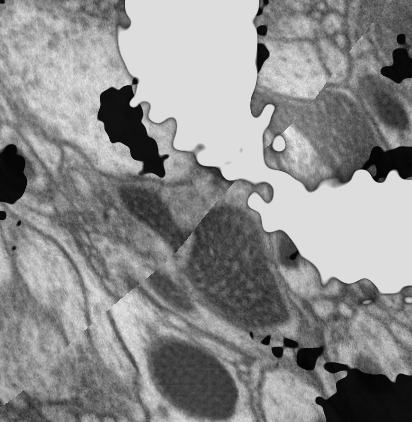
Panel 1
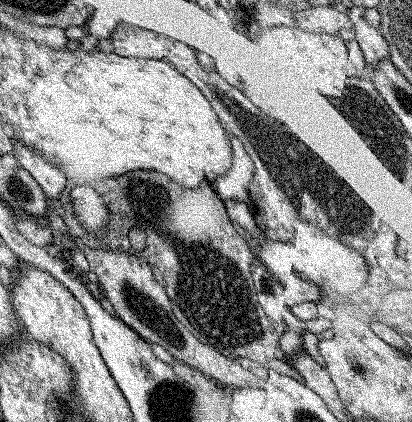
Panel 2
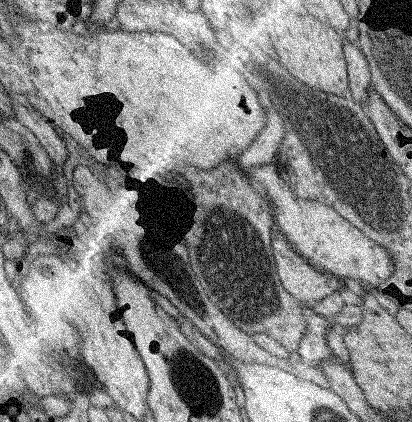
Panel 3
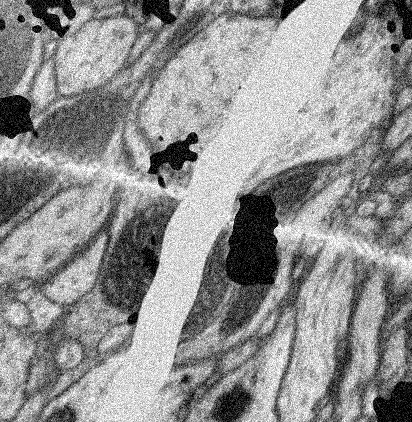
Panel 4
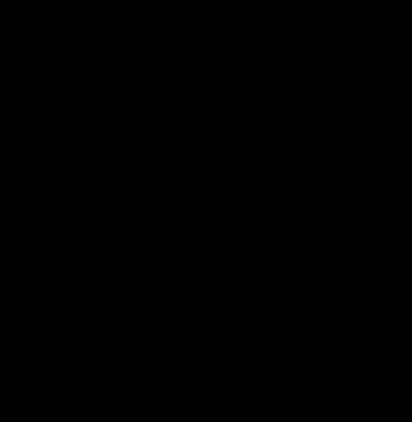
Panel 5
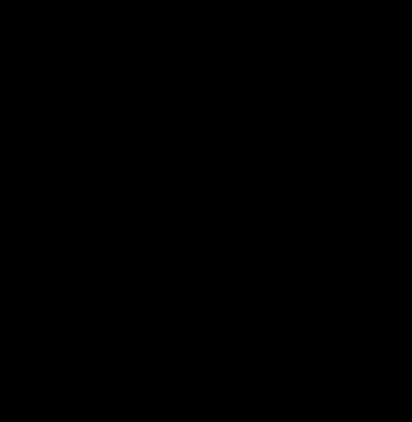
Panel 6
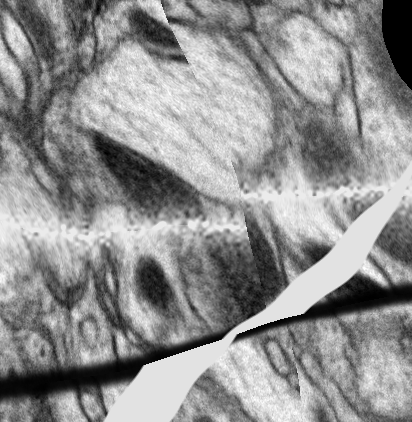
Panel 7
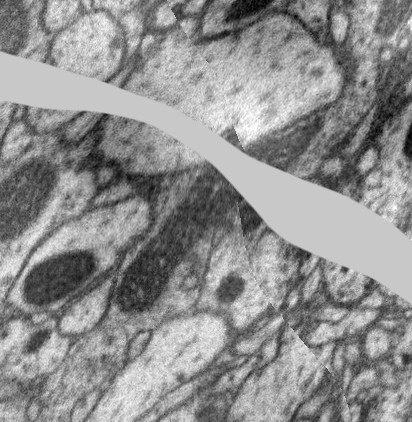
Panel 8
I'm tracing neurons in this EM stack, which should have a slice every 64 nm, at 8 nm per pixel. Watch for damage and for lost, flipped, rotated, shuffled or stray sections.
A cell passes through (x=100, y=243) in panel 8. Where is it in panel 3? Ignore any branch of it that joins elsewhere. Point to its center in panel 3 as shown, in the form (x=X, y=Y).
(x=338, y=249)

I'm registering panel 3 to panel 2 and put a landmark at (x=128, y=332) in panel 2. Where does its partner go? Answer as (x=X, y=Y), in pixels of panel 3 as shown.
(x=143, y=285)

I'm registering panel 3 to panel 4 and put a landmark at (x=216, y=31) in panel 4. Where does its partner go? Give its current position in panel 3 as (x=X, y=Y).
(x=171, y=52)

